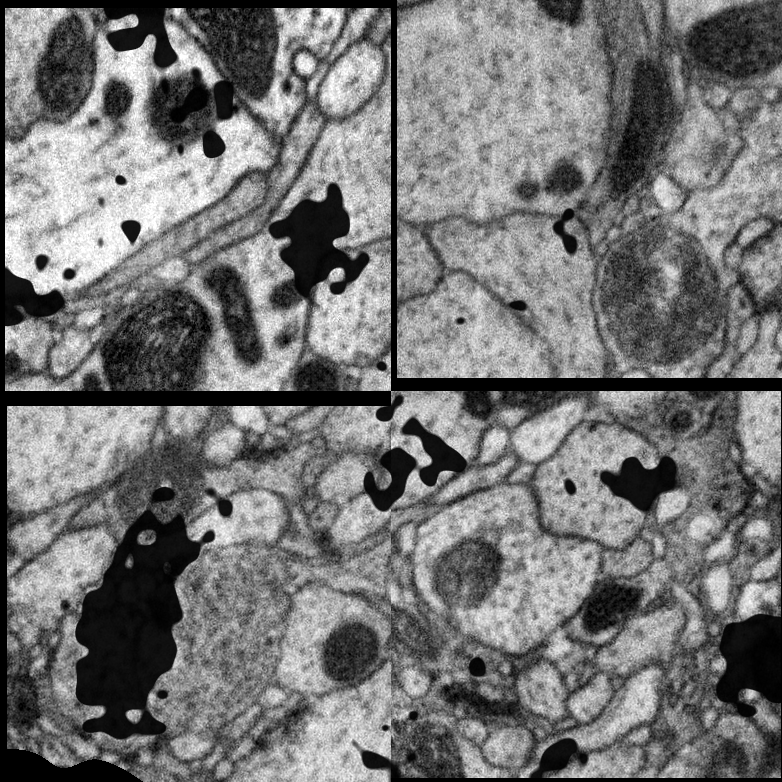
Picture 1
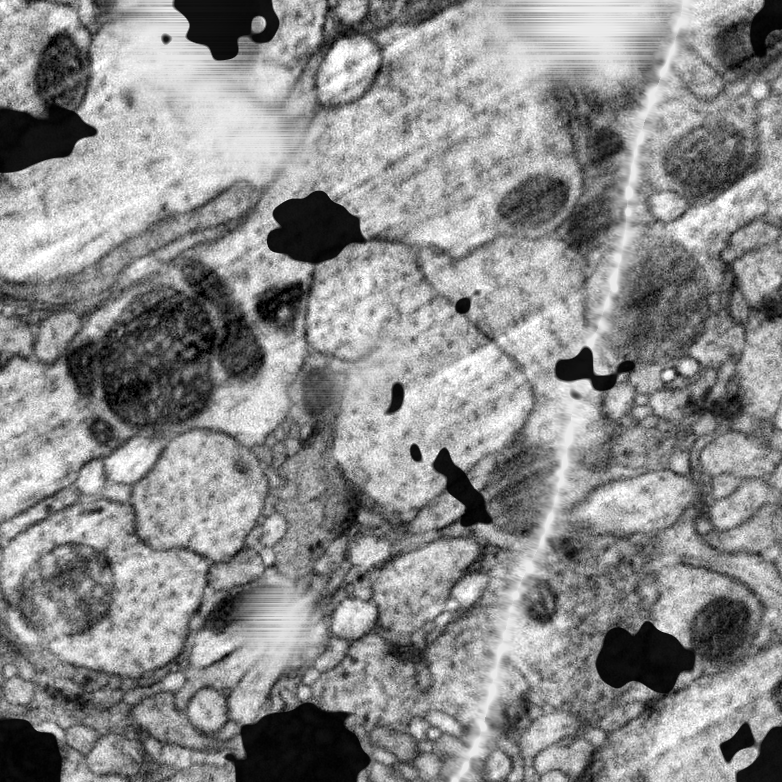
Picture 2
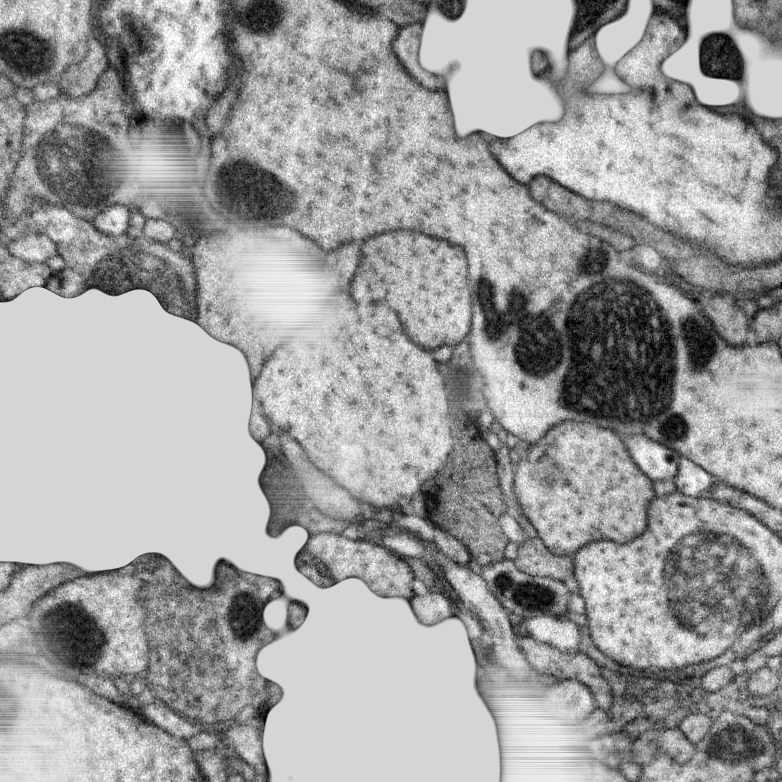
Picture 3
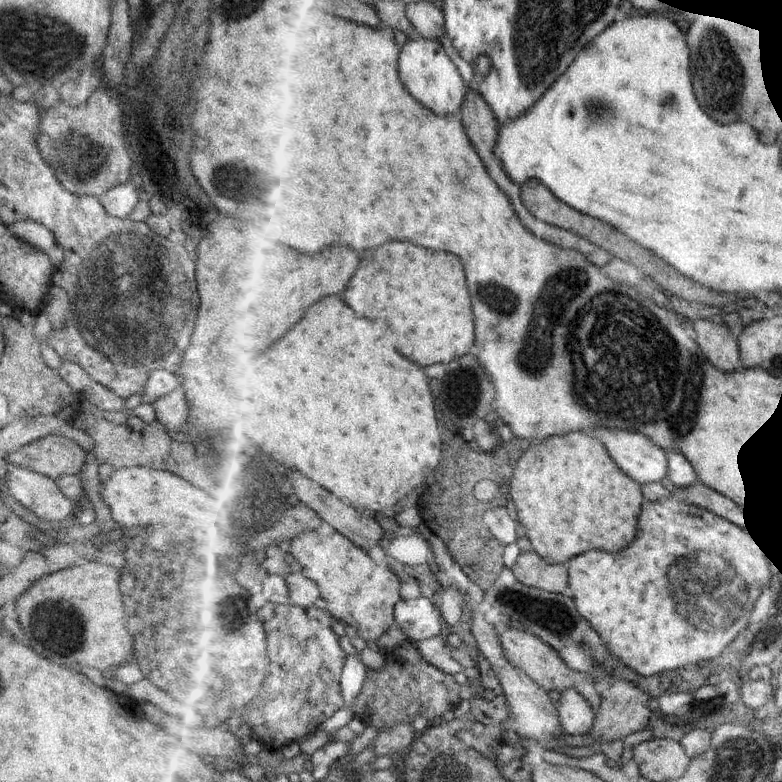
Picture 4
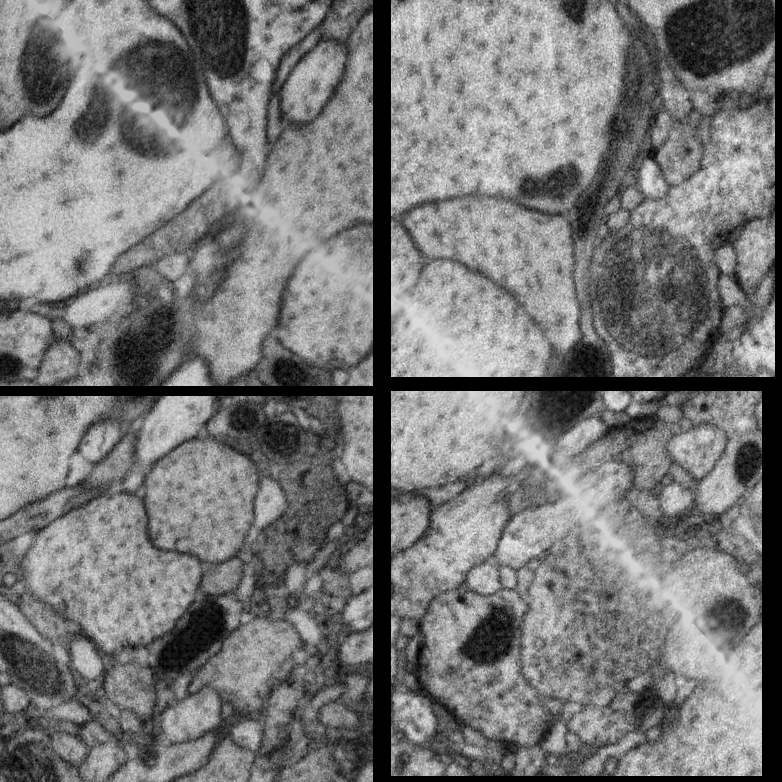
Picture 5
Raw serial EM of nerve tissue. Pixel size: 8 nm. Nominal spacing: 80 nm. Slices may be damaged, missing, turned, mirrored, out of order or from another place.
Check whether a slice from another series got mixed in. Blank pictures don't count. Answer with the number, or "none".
none

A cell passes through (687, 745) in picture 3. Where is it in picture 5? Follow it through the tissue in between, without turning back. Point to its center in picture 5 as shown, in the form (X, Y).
(103, 761)

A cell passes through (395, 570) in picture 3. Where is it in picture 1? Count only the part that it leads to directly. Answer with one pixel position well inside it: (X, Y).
(44, 591)

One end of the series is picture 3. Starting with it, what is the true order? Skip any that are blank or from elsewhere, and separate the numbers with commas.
3, 2, 4, 1, 5

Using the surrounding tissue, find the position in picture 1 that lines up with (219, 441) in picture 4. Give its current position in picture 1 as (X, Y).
(183, 465)

